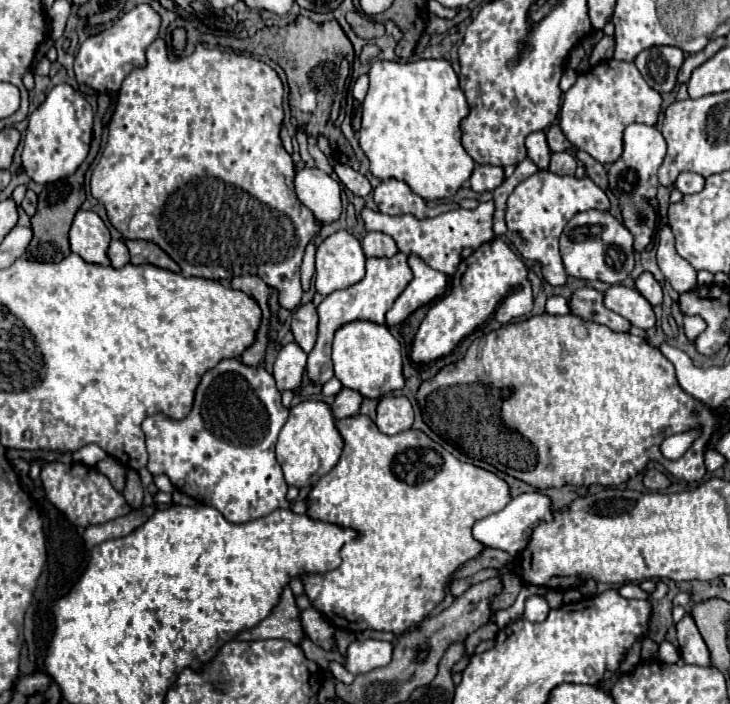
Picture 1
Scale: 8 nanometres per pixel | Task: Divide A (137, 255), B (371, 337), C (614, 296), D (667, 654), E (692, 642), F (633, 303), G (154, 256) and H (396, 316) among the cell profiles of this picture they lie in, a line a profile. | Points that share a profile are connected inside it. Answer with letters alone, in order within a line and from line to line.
A G
B
C F
D
E
H

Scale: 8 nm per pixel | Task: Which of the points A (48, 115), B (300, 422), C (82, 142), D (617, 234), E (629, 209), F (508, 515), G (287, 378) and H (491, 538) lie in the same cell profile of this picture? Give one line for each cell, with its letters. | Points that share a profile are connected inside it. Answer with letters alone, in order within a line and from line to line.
A C
B
D
E
F H
G

